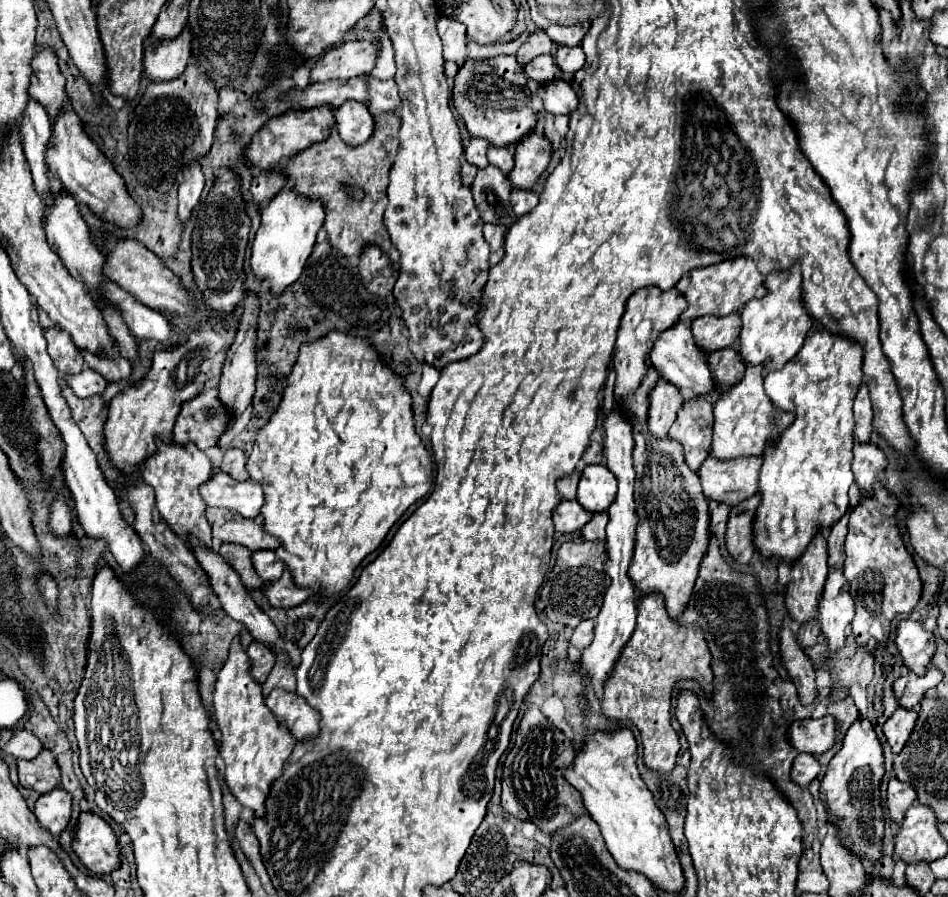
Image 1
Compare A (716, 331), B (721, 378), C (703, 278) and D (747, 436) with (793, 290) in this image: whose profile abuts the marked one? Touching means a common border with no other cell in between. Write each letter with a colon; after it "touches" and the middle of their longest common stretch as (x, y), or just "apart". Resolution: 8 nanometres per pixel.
A: touches (740, 329)
B: touches (740, 355)
C: touches (759, 297)
D: touches (757, 364)

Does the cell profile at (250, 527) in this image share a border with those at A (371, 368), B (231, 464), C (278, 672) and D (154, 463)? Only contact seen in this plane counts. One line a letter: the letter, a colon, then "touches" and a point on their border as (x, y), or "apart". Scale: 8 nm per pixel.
A: touches (270, 534)
B: apart
C: apart
D: touches (208, 522)

